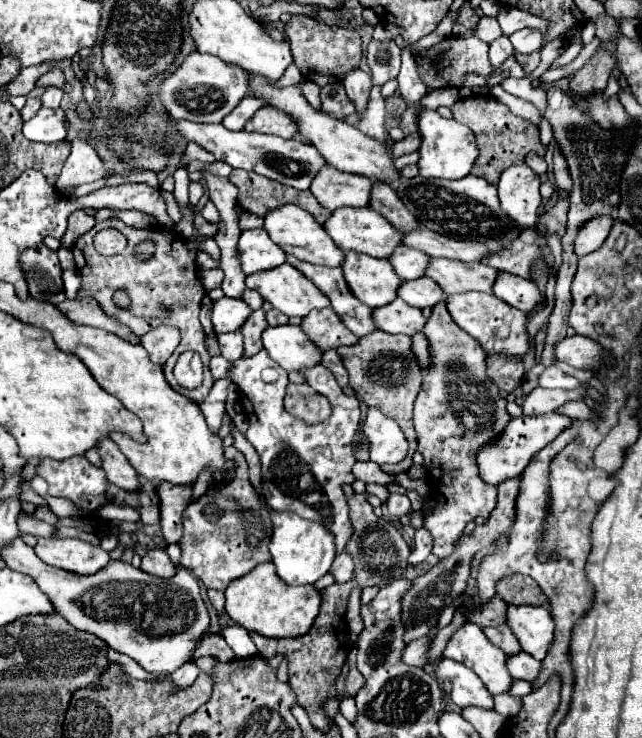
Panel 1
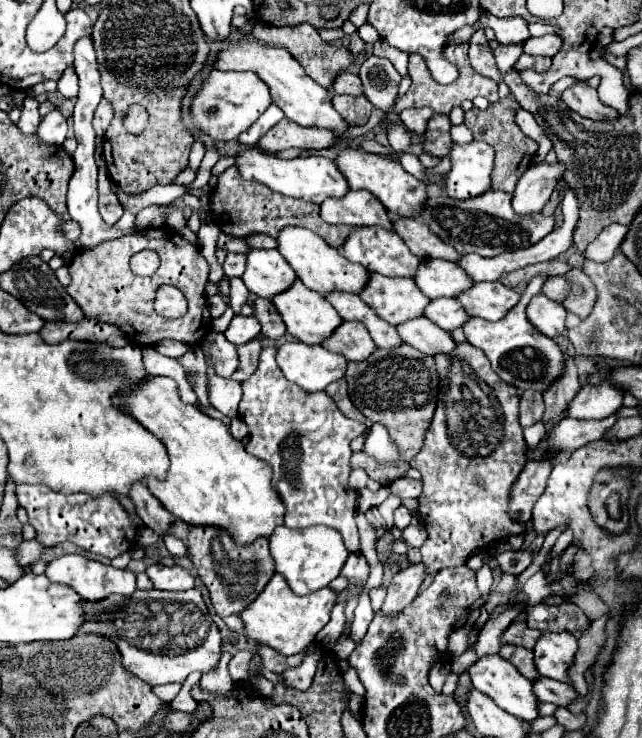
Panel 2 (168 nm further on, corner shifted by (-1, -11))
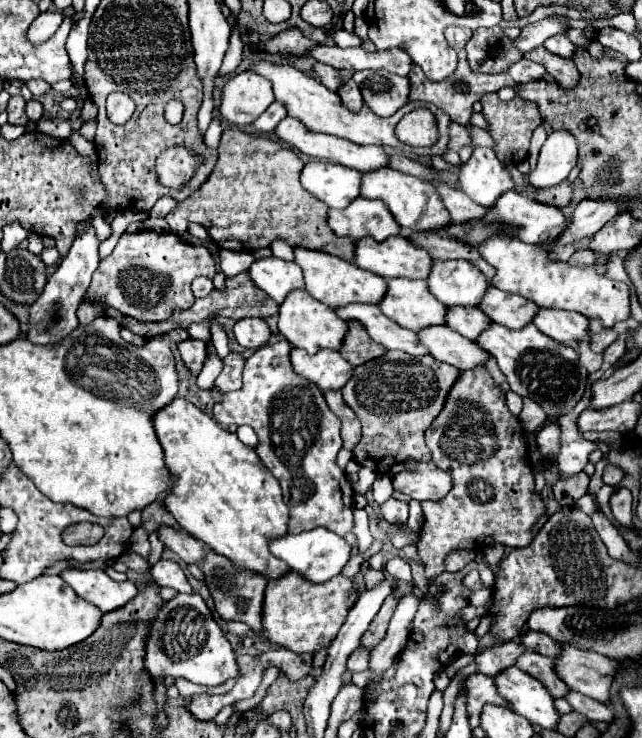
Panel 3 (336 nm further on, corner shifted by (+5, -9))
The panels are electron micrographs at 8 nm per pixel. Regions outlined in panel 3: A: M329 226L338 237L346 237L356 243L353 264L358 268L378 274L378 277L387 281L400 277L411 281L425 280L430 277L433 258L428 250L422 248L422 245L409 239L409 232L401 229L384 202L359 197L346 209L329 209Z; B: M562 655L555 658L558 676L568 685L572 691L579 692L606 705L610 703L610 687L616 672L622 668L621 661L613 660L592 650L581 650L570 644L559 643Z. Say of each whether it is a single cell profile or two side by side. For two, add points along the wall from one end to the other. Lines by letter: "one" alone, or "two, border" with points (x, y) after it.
A: two, border (403, 231), (389, 236), (383, 241), (376, 241), (372, 237), (367, 236), (356, 243)
B: one

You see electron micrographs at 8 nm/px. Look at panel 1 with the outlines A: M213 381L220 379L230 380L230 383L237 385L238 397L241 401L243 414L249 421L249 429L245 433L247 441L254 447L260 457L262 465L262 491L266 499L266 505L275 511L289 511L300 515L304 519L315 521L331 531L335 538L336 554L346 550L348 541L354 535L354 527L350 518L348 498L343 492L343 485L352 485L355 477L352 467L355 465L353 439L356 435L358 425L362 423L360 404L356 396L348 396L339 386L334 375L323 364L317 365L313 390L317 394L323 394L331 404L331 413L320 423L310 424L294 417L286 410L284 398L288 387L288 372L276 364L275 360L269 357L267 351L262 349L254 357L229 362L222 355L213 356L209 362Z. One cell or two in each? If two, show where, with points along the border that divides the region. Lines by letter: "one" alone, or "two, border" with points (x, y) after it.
A: one

